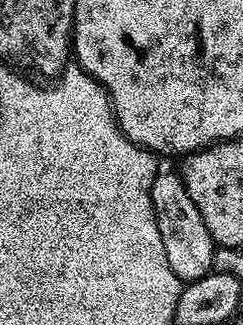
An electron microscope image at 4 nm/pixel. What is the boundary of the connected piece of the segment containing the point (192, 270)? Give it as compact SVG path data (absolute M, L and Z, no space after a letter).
M158 172L151 189L152 207L155 209L156 224L163 239L168 265L182 283L194 283L212 272L216 244L210 230L203 222L195 201L187 193L180 174Z

